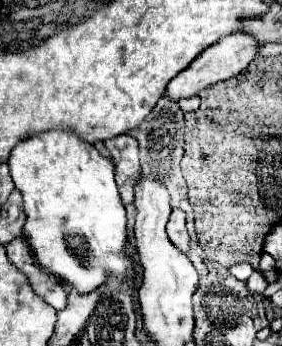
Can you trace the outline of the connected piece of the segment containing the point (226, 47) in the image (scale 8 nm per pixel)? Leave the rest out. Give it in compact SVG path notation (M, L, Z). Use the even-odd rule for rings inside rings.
M237 31L237 33L231 33L231 35L223 37L219 43L211 45L209 49L205 49L205 51L187 67L187 71L179 73L179 75L169 83L167 95L173 97L173 99L191 97L191 95L197 95L201 89L211 87L211 85L217 83L217 81L235 77L237 73L241 73L241 71L257 57L257 49L259 49L259 47L261 47L261 45L255 41L255 37L249 35L249 33L243 33L243 31Z

